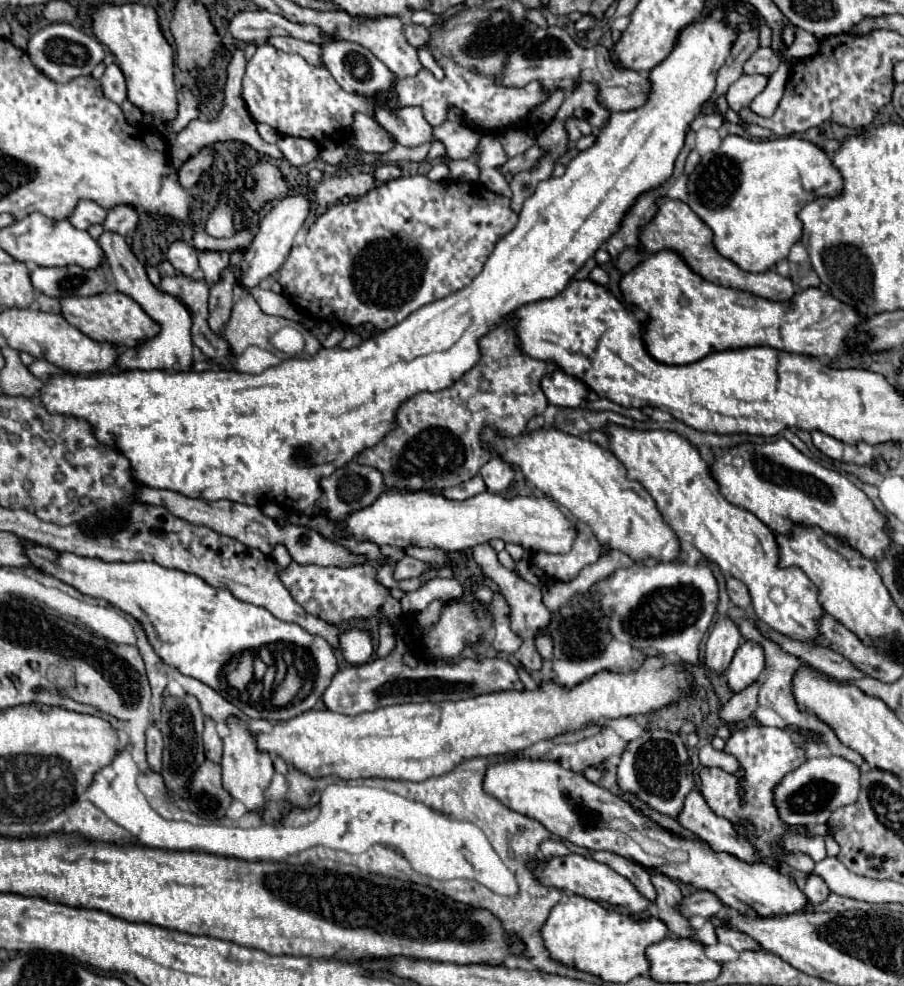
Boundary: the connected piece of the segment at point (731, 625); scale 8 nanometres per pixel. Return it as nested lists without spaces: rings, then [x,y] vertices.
[[[723,617],[715,623],[713,631],[709,633],[707,645],[705,645],[705,663],[711,671],[725,671],[733,659],[735,649],[741,643],[739,627],[733,619]]]

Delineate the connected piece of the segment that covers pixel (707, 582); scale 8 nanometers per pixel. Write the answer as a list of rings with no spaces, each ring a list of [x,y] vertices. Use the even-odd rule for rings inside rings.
[[[655,563],[655,565],[631,565],[627,569],[615,571],[609,581],[597,583],[591,591],[601,591],[601,611],[611,615],[611,633],[615,639],[631,643],[637,649],[653,649],[663,655],[677,655],[679,659],[699,665],[699,643],[713,621],[717,607],[717,579],[707,565],[687,565],[681,563]]]

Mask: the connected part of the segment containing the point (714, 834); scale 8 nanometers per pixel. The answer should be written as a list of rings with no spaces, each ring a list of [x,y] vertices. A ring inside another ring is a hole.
[[[693,789],[685,797],[683,809],[675,819],[681,827],[689,829],[693,835],[707,841],[715,851],[731,853],[747,863],[765,861],[765,863],[777,867],[775,859],[759,859],[755,855],[755,849],[751,847],[751,843],[745,841],[743,837],[739,837],[727,819],[713,815],[713,811],[709,809],[709,805],[705,803],[705,799],[701,797],[701,793],[697,789]]]

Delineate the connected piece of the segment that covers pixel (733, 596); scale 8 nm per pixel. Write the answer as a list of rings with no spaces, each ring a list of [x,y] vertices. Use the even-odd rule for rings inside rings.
[[[735,577],[727,579],[727,595],[737,607],[743,607],[743,609],[751,607],[751,597],[749,597],[749,591],[747,591],[745,583],[741,583]]]

